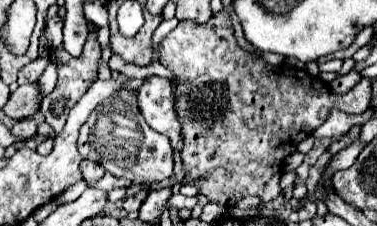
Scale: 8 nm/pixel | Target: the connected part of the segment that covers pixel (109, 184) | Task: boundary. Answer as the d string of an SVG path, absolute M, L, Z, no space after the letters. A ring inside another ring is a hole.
M105 173L105 177L101 179L101 181L97 181L97 183L89 183L89 185L93 185L93 187L99 187L99 189L115 189L115 187L129 187L131 185L131 181L125 181L125 179L119 179L119 177L113 177L111 173Z

